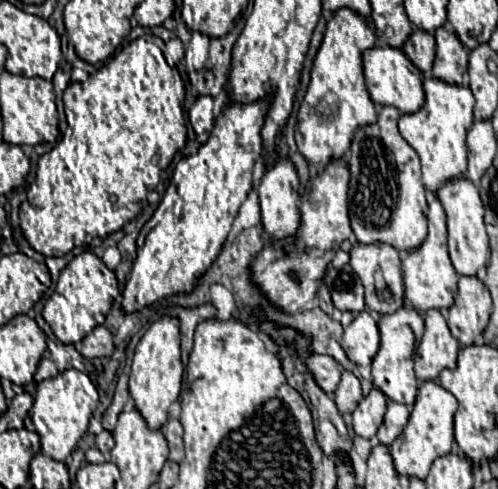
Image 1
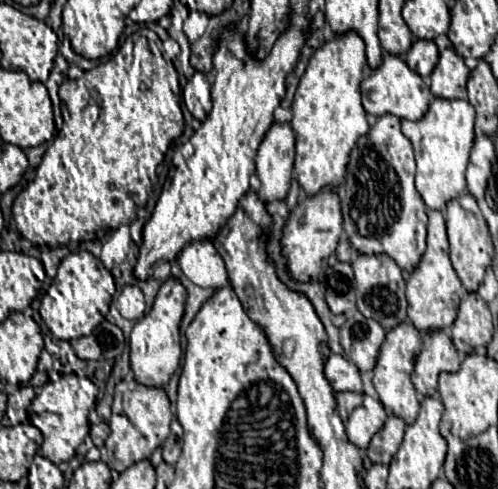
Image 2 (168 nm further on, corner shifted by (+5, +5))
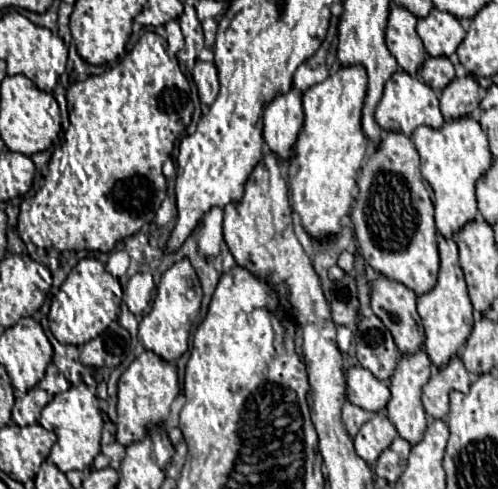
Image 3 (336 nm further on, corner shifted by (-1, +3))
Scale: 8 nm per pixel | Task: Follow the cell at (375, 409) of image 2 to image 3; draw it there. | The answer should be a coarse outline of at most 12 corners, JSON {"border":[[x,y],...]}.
{"border":[[377,411],[355,435],[355,451],[367,463],[391,445],[395,425]]}

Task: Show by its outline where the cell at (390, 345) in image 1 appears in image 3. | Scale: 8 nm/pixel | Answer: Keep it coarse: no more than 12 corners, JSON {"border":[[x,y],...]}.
{"border":[[423,347],[401,355],[385,407],[411,445],[425,433],[421,387],[431,377]]}

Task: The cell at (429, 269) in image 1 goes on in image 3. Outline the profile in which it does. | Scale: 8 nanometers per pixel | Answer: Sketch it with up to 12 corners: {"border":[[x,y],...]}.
{"border":[[439,235],[439,277],[417,297],[425,351],[443,367],[463,347],[473,307],[455,241]]}

